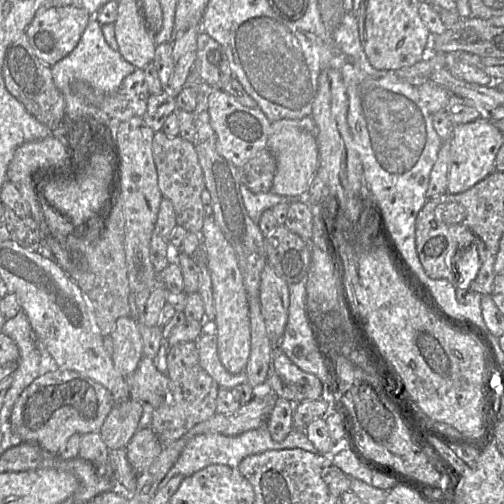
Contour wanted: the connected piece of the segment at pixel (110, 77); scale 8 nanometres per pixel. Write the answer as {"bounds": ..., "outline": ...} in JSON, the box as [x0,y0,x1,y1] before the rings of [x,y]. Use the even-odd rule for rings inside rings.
{"bounds":[50,16,136,127],"outline":[[[92,16],[77,46],[67,56],[50,66],[54,83],[65,100],[65,120],[62,127],[85,115],[97,121],[110,120],[98,108],[100,103],[106,94],[115,92],[123,79],[136,69],[119,51],[113,50],[107,44],[101,27],[102,25]]]}

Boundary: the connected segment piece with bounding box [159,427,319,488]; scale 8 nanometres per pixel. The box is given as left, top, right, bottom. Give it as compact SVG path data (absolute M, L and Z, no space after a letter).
M259 427L236 436L226 436L218 433L197 435L186 444L176 463L160 482L159 488L163 488L171 478L178 474L190 476L212 464L223 464L232 468L238 468L240 462L247 456L259 454L267 450L293 448L299 448L314 454L319 454L313 444L309 441L305 431L297 429L292 429L281 442L275 442L271 438L267 427Z

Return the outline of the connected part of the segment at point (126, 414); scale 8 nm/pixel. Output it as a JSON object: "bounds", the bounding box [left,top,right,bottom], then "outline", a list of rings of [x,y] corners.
{"bounds":[100,398,143,450],"outline":[[[136,398],[116,401],[106,417],[100,435],[110,450],[125,448],[138,430],[143,404]]]}

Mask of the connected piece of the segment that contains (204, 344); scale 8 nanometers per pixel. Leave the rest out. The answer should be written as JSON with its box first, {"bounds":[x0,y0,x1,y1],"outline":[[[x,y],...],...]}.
{"bounds":[197,329,247,389],"outline":[[[213,329],[203,332],[197,340],[200,366],[218,383],[220,387],[232,389],[247,382],[245,371],[239,374],[229,373],[222,365],[217,351],[217,337]]]}

